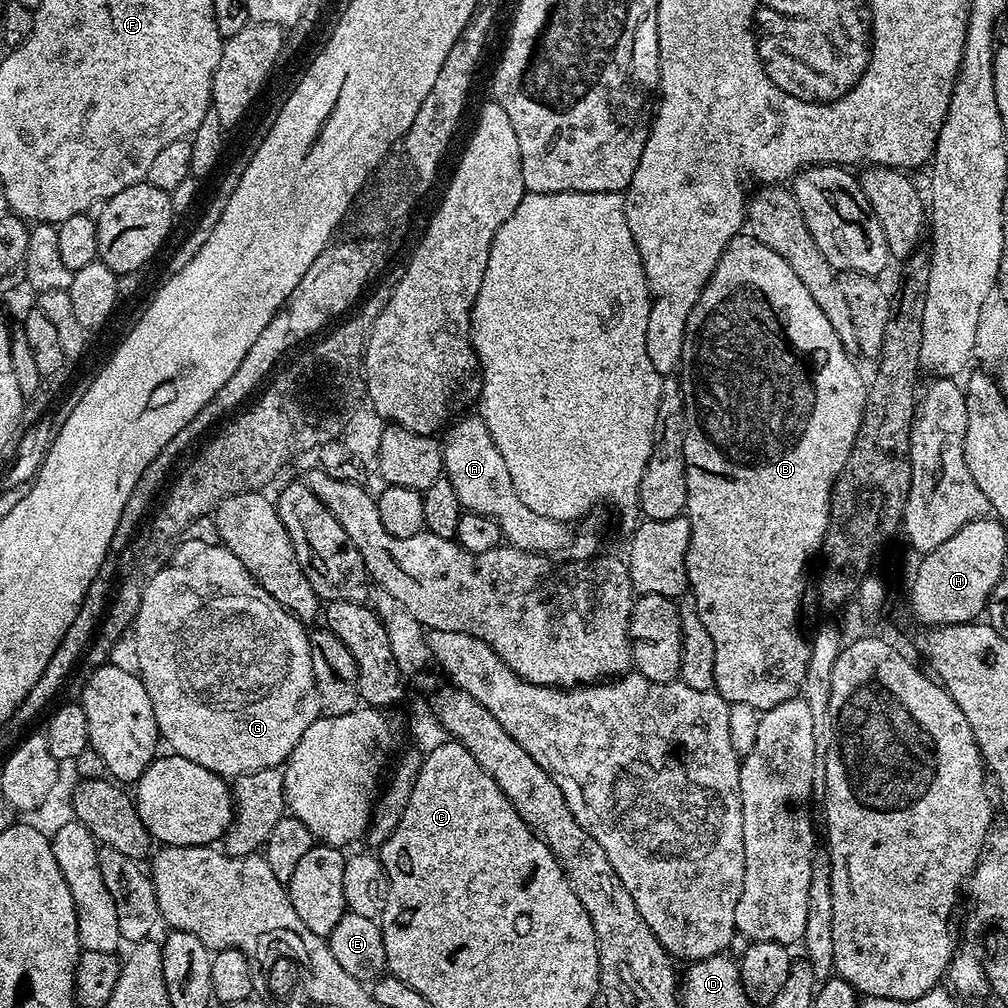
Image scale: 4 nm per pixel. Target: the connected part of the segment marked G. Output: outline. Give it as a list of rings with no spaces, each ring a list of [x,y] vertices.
[[[194,541],[181,543],[173,552],[168,565],[148,580],[134,621],[134,668],[146,686],[146,694],[150,694],[150,706],[154,706],[154,718],[163,743],[168,743],[175,755],[190,758],[190,762],[198,762],[198,766],[206,766],[225,778],[235,778],[263,768],[281,767],[294,746],[298,746],[302,734],[306,734],[306,726],[313,724],[322,712],[320,701],[316,698],[316,679],[312,673],[308,645],[309,633],[304,632],[304,628],[301,621],[291,616],[274,597],[266,594],[264,587],[248,573],[246,566],[242,566],[242,562],[238,562],[238,558],[234,558],[232,551],[223,544],[207,545]]]

